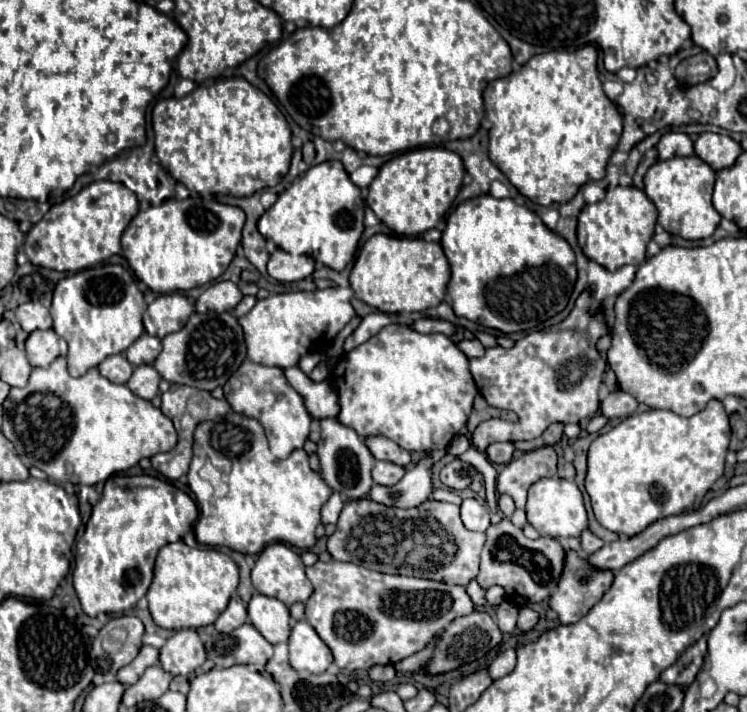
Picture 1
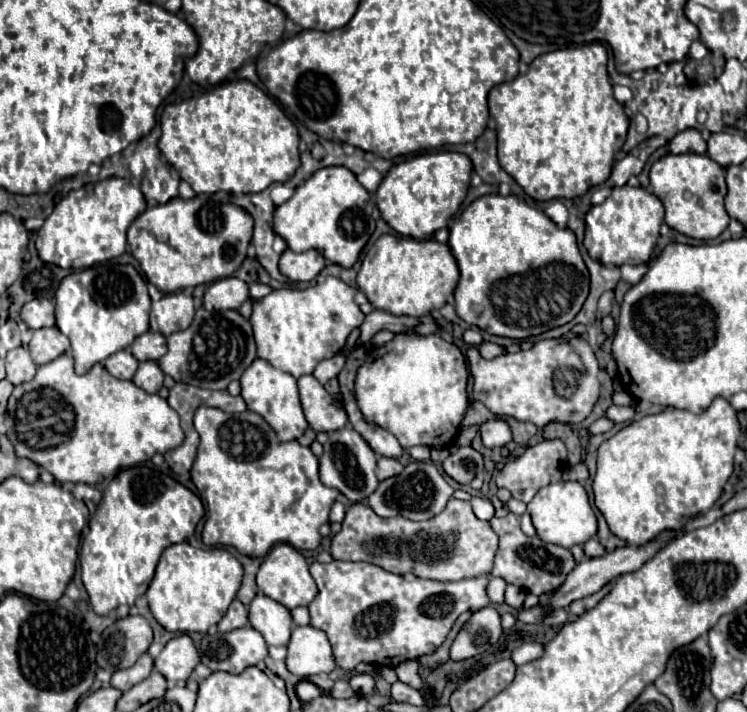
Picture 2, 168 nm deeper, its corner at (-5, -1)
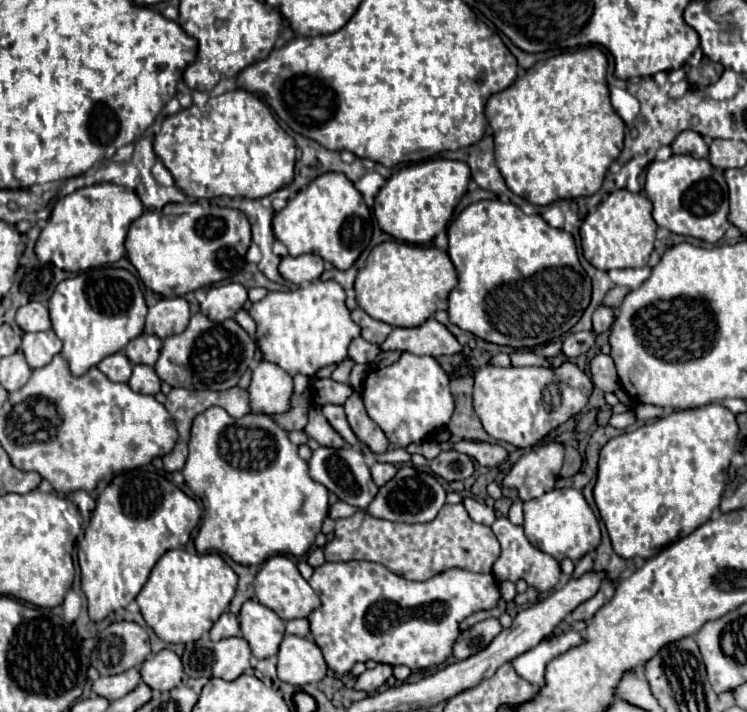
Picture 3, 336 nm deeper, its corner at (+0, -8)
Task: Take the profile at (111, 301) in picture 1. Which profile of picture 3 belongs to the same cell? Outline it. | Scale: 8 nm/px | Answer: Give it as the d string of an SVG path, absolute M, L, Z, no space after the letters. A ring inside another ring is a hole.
M101 266L57 284L53 296L49 298L49 314L53 332L63 342L61 354L65 356L71 374L83 376L89 368L97 366L103 356L121 352L129 340L143 334L147 304L139 282L131 272L123 268Z

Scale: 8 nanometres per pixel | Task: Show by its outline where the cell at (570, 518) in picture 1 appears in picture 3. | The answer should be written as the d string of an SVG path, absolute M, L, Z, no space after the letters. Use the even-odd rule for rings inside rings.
M561 488L561 490L551 490L545 492L543 496L535 500L523 502L523 512L525 512L525 536L527 540L537 546L539 550L551 554L559 562L563 558L579 560L583 554L595 550L601 542L601 530L599 522L585 502L581 490L575 488Z

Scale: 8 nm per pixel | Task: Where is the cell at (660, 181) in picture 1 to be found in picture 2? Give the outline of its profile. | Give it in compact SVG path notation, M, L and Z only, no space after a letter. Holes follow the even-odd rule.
M682 153L682 155L664 155L650 169L650 185L654 195L664 203L666 223L694 239L716 239L728 227L728 213L724 209L726 197L726 179L724 167L712 161L708 155Z

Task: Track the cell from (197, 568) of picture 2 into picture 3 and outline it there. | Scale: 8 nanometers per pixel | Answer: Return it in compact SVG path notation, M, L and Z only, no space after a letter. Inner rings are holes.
M177 548L159 558L147 584L137 594L137 604L147 626L151 626L161 640L187 644L211 630L211 624L227 610L235 588L237 574L219 554L189 554Z

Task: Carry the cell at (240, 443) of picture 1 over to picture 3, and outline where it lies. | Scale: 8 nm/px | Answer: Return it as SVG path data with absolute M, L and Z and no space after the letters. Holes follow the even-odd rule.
M219 406L199 414L191 428L189 458L183 468L183 476L193 496L203 504L203 520L195 538L197 552L221 552L237 564L263 564L275 554L307 554L329 514L329 490L311 480L309 466L297 454L297 446L287 438L287 430L279 428L273 418L263 414L231 418Z

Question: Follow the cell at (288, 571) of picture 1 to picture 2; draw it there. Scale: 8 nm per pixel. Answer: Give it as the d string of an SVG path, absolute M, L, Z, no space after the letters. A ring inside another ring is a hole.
M288 543L276 545L264 557L264 561L260 565L260 571L256 575L256 583L258 583L258 589L264 595L272 597L274 601L282 603L288 609L294 609L294 607L300 607L300 605L308 605L316 597L316 593L318 593L318 587L316 587L316 583L314 583L314 579L312 579L312 575L308 571L306 559Z

